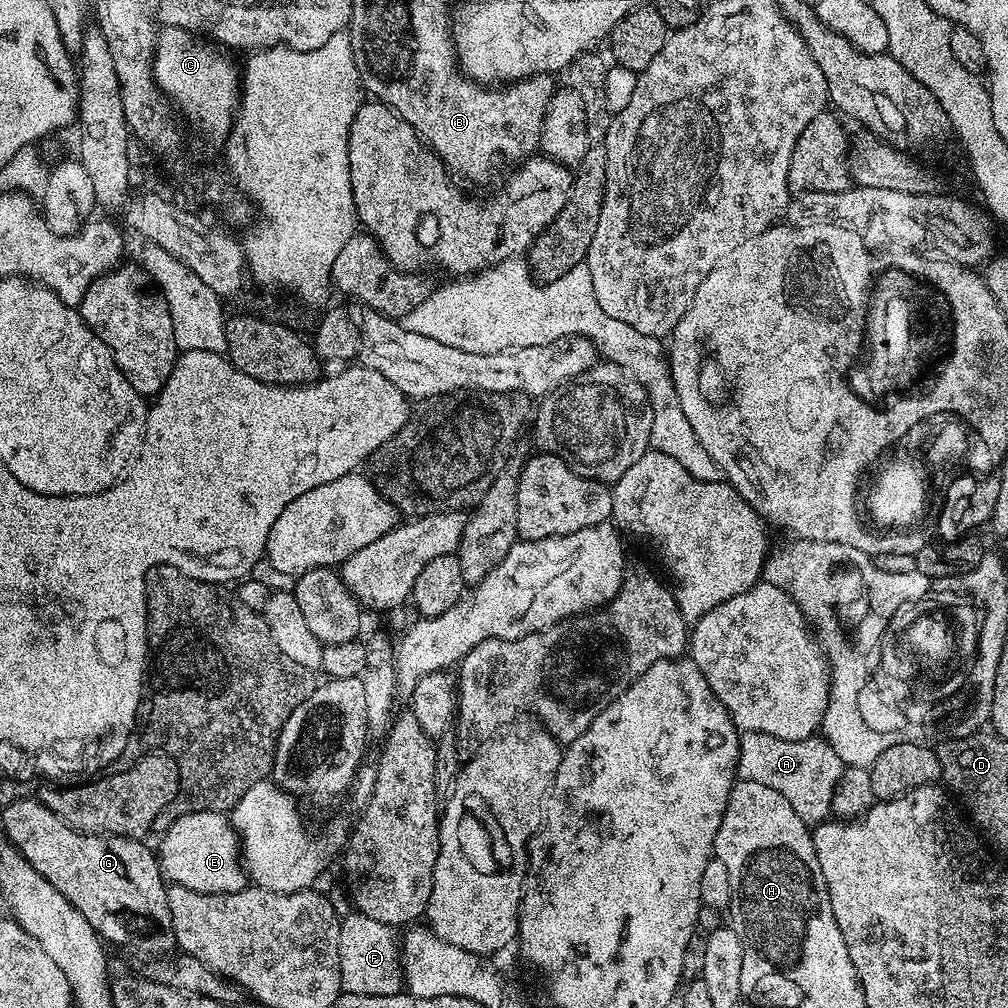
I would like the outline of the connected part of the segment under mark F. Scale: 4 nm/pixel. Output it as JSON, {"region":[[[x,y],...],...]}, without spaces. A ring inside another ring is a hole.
{"region":[[[351,911],[340,921],[339,974],[341,989],[354,994],[398,993],[403,989],[402,942],[393,925],[375,922],[368,915]]]}

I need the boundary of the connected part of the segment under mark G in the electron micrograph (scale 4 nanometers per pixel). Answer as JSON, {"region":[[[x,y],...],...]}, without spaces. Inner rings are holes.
{"region":[[[36,798],[16,800],[4,806],[2,814],[7,843],[21,852],[30,866],[66,896],[101,940],[109,945],[128,943],[132,948],[141,948],[151,958],[160,958],[173,951],[169,885],[160,871],[157,853],[153,849],[151,852],[144,840],[131,840],[128,836],[89,836],[86,832],[76,832]]]}

